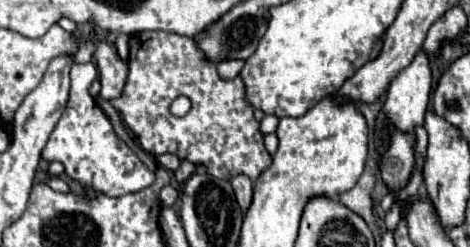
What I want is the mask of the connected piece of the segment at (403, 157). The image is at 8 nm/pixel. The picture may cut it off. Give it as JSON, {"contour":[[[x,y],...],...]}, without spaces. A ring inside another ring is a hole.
{"contour":[[[399,130],[391,132],[389,148],[381,160],[381,178],[389,190],[399,190],[407,184],[413,170],[413,136]]]}

